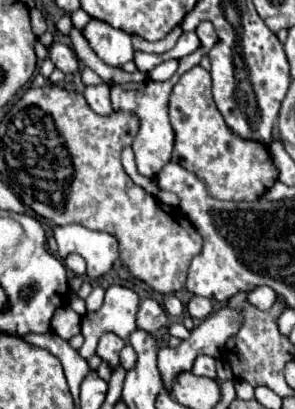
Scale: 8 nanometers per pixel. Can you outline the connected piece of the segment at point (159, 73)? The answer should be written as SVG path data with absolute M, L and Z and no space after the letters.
M170 59L170 61L164 61L160 63L156 69L152 69L148 75L154 79L154 81L168 81L178 69L178 61L176 59Z

